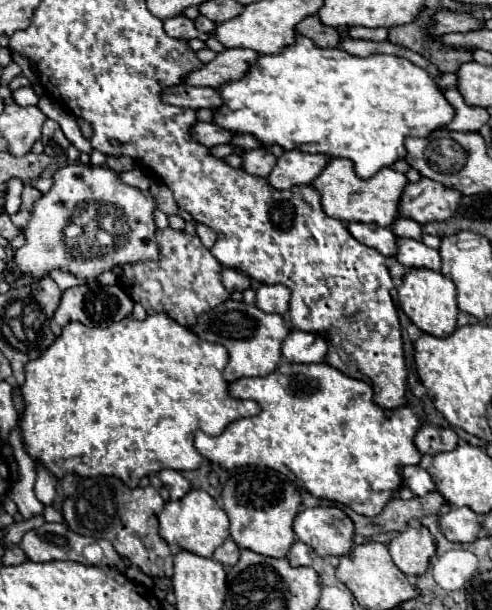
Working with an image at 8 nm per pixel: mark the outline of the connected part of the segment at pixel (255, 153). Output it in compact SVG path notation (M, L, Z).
M267 148L249 150L243 156L243 170L253 176L261 176L261 178L269 176L269 172L273 170L273 164L277 164L277 158Z

